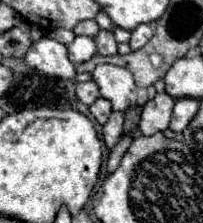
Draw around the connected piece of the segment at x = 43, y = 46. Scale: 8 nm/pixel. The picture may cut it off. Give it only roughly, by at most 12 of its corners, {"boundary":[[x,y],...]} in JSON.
{"boundary":[[44,36],[24,62],[46,76],[70,80],[76,68],[66,46]]}

